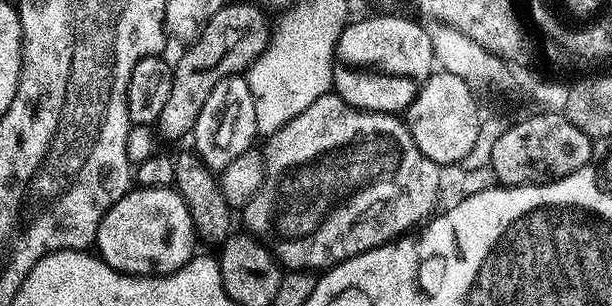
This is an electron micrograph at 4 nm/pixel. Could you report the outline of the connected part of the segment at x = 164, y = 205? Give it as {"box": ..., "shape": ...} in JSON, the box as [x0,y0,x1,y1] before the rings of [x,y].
{"box":[95,187,197,275],"shape":[[[142,187],[127,192],[99,222],[95,238],[98,258],[125,275],[171,275],[196,254],[197,236],[189,209],[179,192],[168,187]]]}

